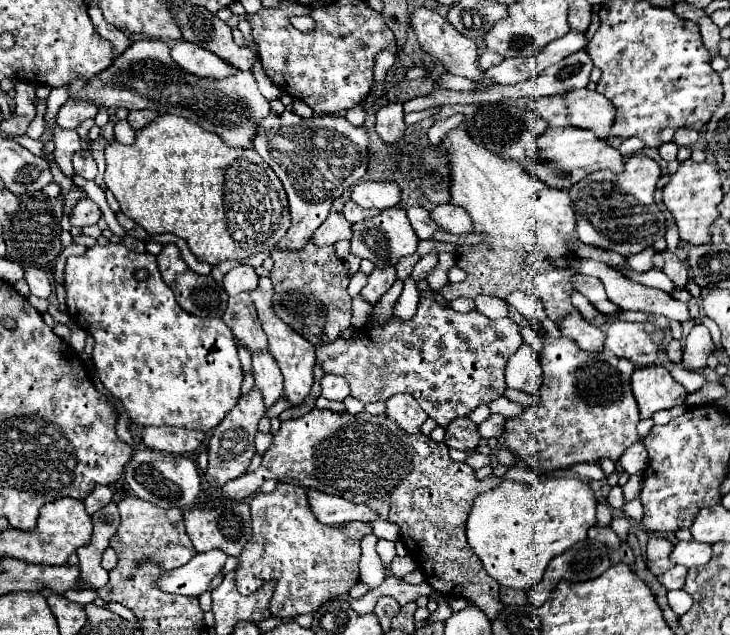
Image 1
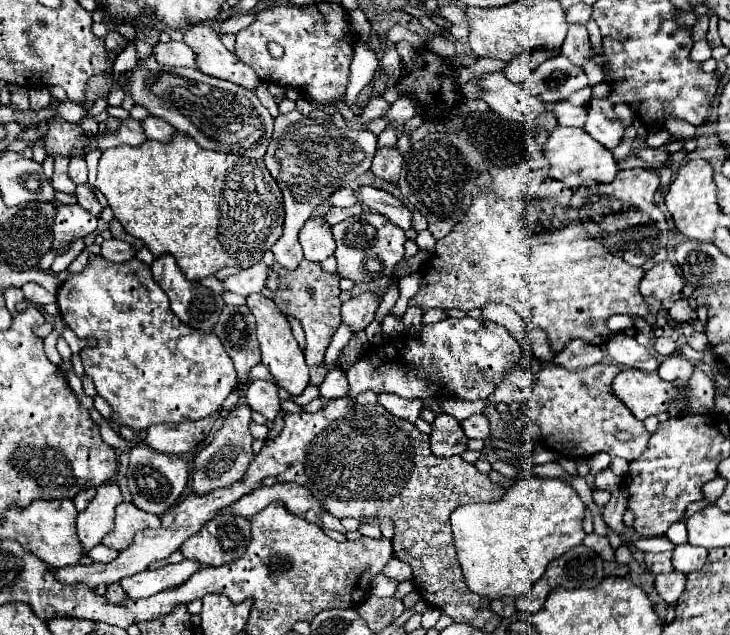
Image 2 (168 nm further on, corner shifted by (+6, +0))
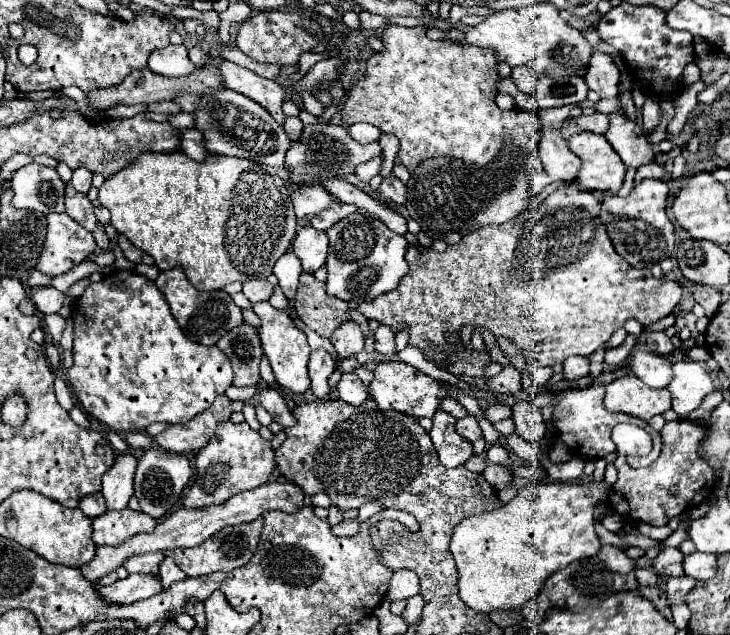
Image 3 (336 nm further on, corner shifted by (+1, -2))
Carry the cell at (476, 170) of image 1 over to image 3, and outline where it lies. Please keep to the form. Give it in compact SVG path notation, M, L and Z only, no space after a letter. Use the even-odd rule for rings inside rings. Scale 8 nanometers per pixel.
M565 187L565 191L565 197L571 195L567 205L563 205L559 197L551 195L545 199L541 209L525 209L521 215L503 225L481 227L465 235L465 239L459 243L449 245L445 253L411 245L405 255L409 273L401 279L401 283L393 291L387 291L373 301L359 303L357 311L367 319L389 325L395 333L407 323L411 329L409 345L417 347L419 351L429 345L439 347L439 351L445 351L451 359L449 373L457 377L481 377L483 365L489 363L487 351L477 353L471 347L463 347L463 355L457 355L447 343L447 333L459 331L465 323L471 323L479 331L489 329L495 337L505 335L513 339L521 347L529 365L553 367L571 355L591 355L603 343L607 343L627 319L637 319L647 327L661 317L667 317L681 299L681 285L667 277L655 279L647 269L631 267L613 249L605 225L595 221L599 215L599 201L595 193L579 191L577 187Z

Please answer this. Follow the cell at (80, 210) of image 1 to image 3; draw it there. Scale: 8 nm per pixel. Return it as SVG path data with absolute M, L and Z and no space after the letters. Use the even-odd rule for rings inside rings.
M49 213L47 215L47 235L45 247L41 251L37 269L51 277L61 275L91 257L97 243L91 231L77 225L75 219L69 219L65 213Z

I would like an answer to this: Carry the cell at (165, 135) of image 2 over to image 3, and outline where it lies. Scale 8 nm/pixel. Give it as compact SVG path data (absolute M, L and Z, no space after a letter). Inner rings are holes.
M181 129L181 151L195 161L205 159L207 149L203 147L203 137L199 129Z

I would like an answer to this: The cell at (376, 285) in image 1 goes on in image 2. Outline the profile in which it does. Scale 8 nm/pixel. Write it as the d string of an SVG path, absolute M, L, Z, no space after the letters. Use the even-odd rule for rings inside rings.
M356 297L350 299L342 305L342 323L352 331L364 331L372 321L374 321L374 313L376 313L378 305L376 305L376 297Z

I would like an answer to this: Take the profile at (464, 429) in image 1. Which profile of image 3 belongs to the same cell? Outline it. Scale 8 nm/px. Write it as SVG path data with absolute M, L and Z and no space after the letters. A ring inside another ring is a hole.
M437 411L433 417L433 427L429 431L439 461L445 467L463 465L473 455L471 443L467 439L461 439L461 435L457 435L455 423L457 419L453 415L445 411Z

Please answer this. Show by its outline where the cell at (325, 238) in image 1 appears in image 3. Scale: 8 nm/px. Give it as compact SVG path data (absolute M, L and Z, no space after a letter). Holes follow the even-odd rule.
M303 227L297 231L293 241L293 253L301 259L303 269L313 273L325 265L329 249L329 237L325 231L317 231L315 227Z

